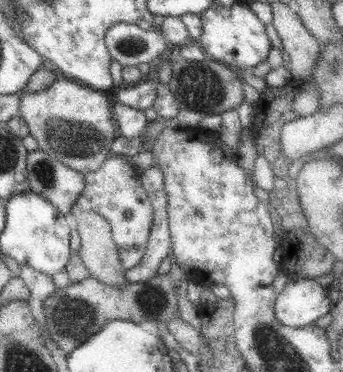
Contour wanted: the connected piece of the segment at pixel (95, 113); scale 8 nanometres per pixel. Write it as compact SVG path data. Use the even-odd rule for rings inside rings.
M65 77L53 80L45 89L30 92L21 90L17 94L18 115L25 121L31 137L36 139L37 150L47 152L63 165L79 171L95 171L111 155L110 147L117 136L116 122L113 119L112 106L103 91L91 89L77 81Z

